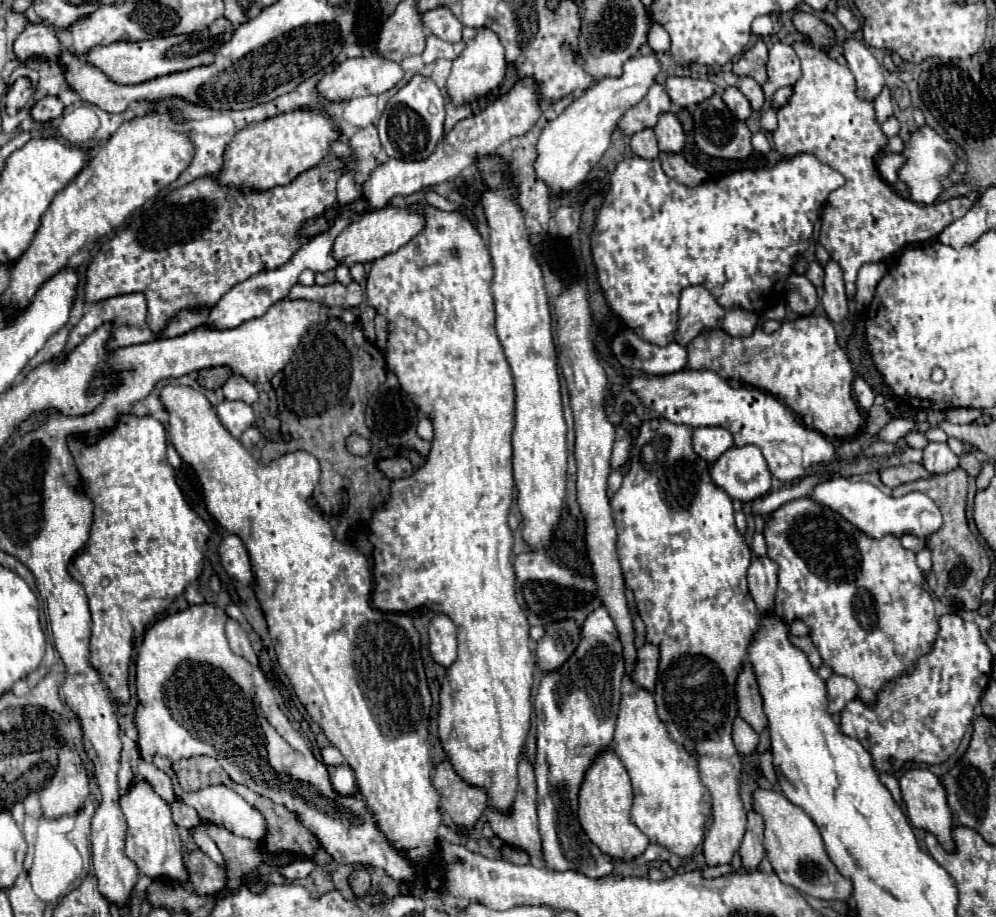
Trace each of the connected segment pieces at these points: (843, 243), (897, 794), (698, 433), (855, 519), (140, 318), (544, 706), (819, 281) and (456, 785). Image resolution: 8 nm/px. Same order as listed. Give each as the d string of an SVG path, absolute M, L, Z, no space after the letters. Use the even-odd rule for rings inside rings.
M795 43L793 49L801 59L803 77L795 83L789 103L777 111L779 127L773 131L773 143L785 157L813 153L845 177L845 185L829 195L823 209L819 245L823 245L831 253L831 259L841 265L847 297L853 299L855 277L861 265L881 263L895 253L901 253L907 245L925 243L937 237L951 221L963 217L973 201L969 197L953 197L931 205L919 205L903 199L877 171L877 157L881 155L883 145L887 145L887 137L875 117L875 103L857 97L851 69L839 65L825 51L811 45Z
M881 773L881 783L891 791L891 795L893 795L893 799L899 803L899 805L903 805L903 799L901 799L901 789L899 789L899 783L897 783L897 779L893 777L893 775L887 775L887 773Z
M723 427L693 429L693 449L705 461L715 463L729 447L733 447L733 437Z
M845 477L829 479L819 485L815 485L813 495L815 501L819 501L825 507L831 507L837 511L841 517L845 517L849 523L853 523L859 531L867 533L873 539L885 537L885 535L895 535L903 537L905 533L911 533L919 539L931 537L939 525L943 525L943 517L939 513L939 507L923 493L907 493L903 497L891 497L881 493L877 487L865 481L849 481Z
M127 293L127 295L117 295L117 297L103 299L99 303L93 303L93 305L87 307L83 319L71 329L65 351L75 349L87 335L91 335L105 321L113 321L113 335L111 335L109 351L119 349L119 347L127 347L127 345L135 345L135 343L151 343L151 341L155 341L159 337L147 327L145 317L147 317L147 301L145 301L145 295L143 293Z
M601 605L595 609L583 623L583 641L579 643L573 657L555 673L549 673L541 679L539 693L535 697L535 713L537 713L537 759L535 759L535 777L537 777L537 813L539 813L539 831L543 839L543 859L553 871L579 871L589 877L605 877L611 873L613 865L607 855L603 855L587 835L581 831L577 823L577 807L579 807L579 789L585 779L587 769L593 765L595 757L609 749L611 737L615 731L615 721L619 713L619 689L625 675L625 657L623 645L619 641L619 631L615 629L615 621Z
M813 261L813 263L809 265L807 279L809 279L817 289L819 289L819 287L823 287L823 267L821 267L817 261Z
M441 761L435 767L433 785L441 793L441 805L457 827L471 829L487 809L487 795L479 787L467 785L451 767Z

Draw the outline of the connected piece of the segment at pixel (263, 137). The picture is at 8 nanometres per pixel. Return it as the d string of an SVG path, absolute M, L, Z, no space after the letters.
M295 109L279 113L241 129L225 151L219 181L225 185L247 189L271 189L291 183L299 173L315 167L339 139L339 127L325 109Z

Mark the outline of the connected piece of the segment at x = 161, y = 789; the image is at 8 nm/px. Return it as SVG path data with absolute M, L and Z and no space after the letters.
M139 761L139 763L133 767L133 773L145 777L153 789L155 789L155 792L168 803L175 800L173 784L171 784L170 777L152 763Z

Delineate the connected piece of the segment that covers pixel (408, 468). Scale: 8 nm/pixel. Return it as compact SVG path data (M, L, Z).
M393 457L393 459L379 459L377 463L379 471L389 479L389 481L395 481L395 479L403 479L403 477L409 477L413 473L413 465L409 459L403 459L403 457Z

